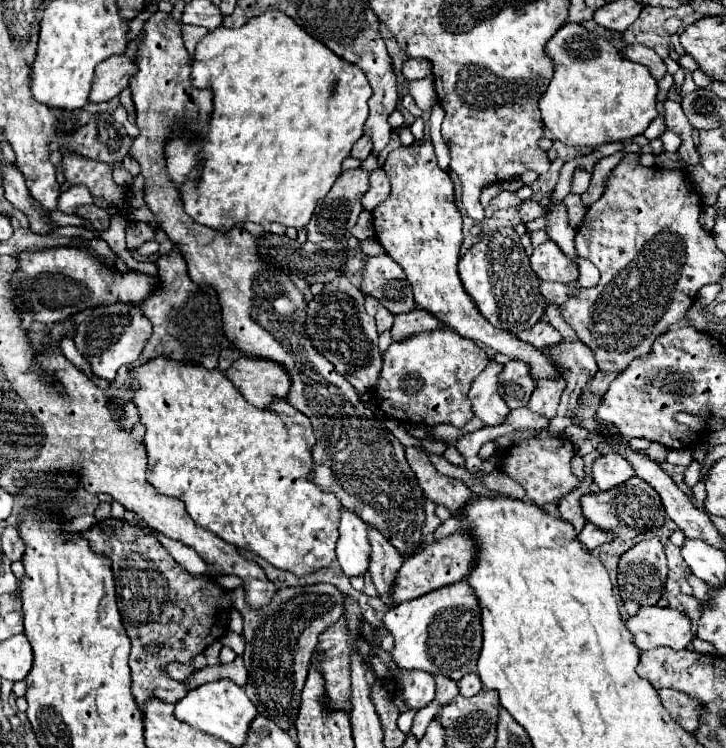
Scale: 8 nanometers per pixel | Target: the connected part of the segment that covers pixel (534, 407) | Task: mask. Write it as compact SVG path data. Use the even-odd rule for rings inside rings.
M537 380L537 388L527 408L551 420L557 414L557 406L563 390L565 390L565 380Z

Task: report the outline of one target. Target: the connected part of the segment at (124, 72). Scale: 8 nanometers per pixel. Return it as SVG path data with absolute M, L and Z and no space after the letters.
M117 54L101 62L95 70L95 80L91 88L91 102L105 102L121 94L123 88L129 86L129 78L137 72L135 58L127 54Z

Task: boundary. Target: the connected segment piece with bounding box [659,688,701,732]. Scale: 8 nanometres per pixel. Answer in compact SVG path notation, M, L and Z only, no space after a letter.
M669 688L659 690L659 696L663 700L665 710L673 716L673 720L679 726L683 726L687 732L695 732L697 730L697 726L699 726L699 712L701 712L697 702L693 702L687 694L681 694L681 692L669 690Z

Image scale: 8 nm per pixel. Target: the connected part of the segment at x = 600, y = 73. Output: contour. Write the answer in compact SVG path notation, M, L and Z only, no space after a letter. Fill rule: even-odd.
M565 24L547 42L545 52L553 60L555 72L549 82L549 88L539 100L539 110L545 126L563 144L575 148L589 148L589 146L595 148L607 142L625 142L637 134L643 134L651 124L651 120L657 116L655 98L659 90L655 78L649 74L649 70L645 70L645 66L621 58L621 52L603 36L589 32L585 26Z

